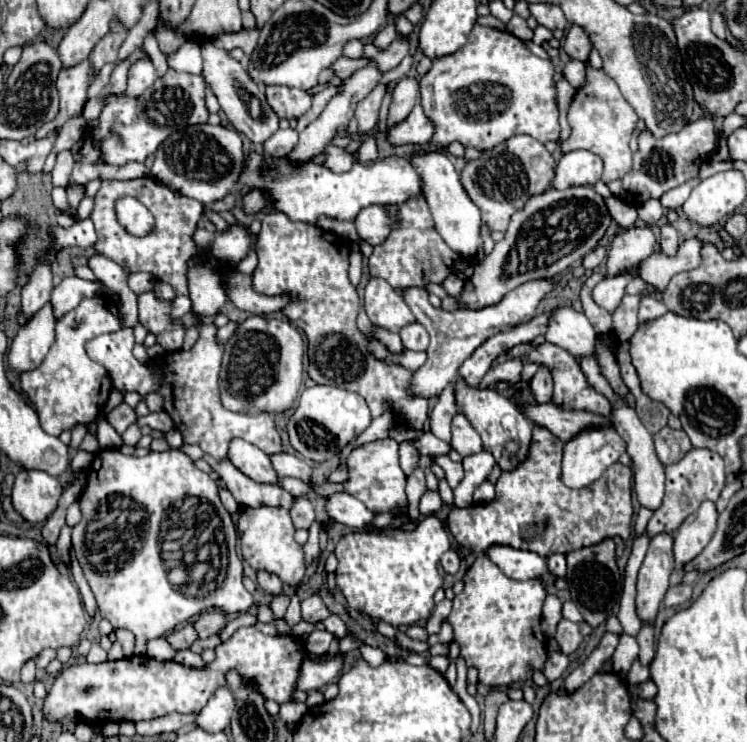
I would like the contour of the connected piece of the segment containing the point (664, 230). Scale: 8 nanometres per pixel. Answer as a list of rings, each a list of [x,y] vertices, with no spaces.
[[[671,224],[661,226],[659,244],[661,244],[661,250],[663,250],[665,254],[675,254],[675,250],[677,250],[677,246],[679,246],[679,234],[677,234],[677,230],[675,230]]]

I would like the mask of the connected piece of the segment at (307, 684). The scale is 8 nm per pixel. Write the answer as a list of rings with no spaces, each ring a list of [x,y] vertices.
[[[334,639],[331,644],[331,654],[333,660],[327,664],[317,664],[313,660],[305,660],[301,666],[301,674],[297,680],[297,688],[299,690],[319,690],[323,686],[327,686],[329,682],[333,682],[339,676],[341,670],[341,654],[339,654],[338,640]]]

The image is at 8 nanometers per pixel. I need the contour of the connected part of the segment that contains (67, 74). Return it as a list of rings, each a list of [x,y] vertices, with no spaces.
[[[89,60],[79,62],[71,68],[61,68],[59,76],[57,76],[57,92],[59,92],[59,112],[57,116],[49,122],[43,124],[35,138],[43,138],[43,134],[47,134],[47,130],[51,128],[59,128],[63,126],[63,122],[67,118],[71,118],[73,114],[79,114],[85,102],[85,92],[87,86],[93,82],[95,78],[89,74]]]

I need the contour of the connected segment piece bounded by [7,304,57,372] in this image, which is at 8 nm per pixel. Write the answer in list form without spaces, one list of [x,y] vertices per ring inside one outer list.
[[[47,304],[35,314],[35,318],[19,328],[7,356],[7,364],[13,372],[31,372],[43,362],[55,340],[55,322],[51,306]]]

